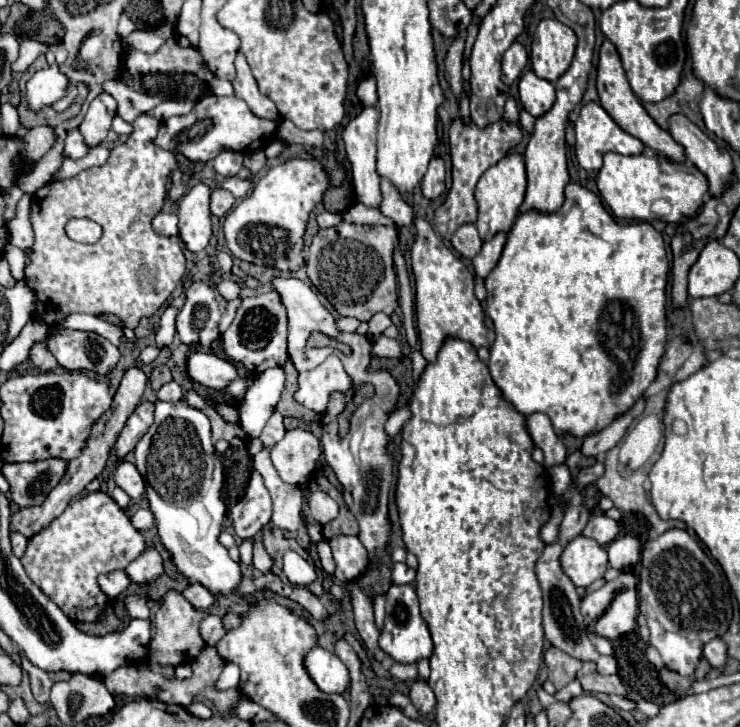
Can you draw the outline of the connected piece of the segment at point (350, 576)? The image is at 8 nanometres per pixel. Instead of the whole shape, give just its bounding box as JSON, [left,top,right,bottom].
[329,536,368,582]

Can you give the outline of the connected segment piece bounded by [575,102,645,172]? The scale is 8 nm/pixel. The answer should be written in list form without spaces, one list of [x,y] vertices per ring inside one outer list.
[[[595,102],[585,104],[581,108],[579,118],[575,120],[575,134],[577,134],[575,156],[577,156],[577,162],[583,170],[595,170],[597,172],[603,164],[603,154],[607,154],[607,152],[617,152],[617,154],[623,154],[623,156],[635,156],[635,154],[641,154],[643,148],[645,148],[641,140],[637,140],[635,136],[623,132],[613,122],[613,118]]]

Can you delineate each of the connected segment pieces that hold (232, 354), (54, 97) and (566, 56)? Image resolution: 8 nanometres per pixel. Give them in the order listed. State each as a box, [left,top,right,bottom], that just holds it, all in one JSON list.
[[223,290,287,374],[27,66,69,112],[531,18,577,82]]

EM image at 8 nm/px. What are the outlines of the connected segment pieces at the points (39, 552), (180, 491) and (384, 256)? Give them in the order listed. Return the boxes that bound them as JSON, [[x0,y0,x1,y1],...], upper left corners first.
[[21,492,147,622],[135,400,243,596],[307,222,397,322]]

